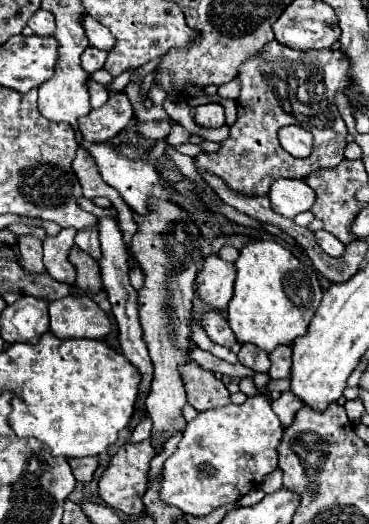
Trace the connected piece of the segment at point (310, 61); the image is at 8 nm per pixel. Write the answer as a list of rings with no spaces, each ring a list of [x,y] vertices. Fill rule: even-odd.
[[[280,42],[262,48],[238,72],[242,84],[238,96],[238,118],[230,136],[214,154],[194,156],[194,166],[216,174],[224,184],[244,196],[266,196],[278,178],[306,178],[322,168],[336,168],[344,160],[346,124],[334,104],[336,90],[350,86],[346,58],[340,50],[292,50]],[[296,124],[312,132],[314,148],[306,158],[294,158],[278,142],[278,130]]]

